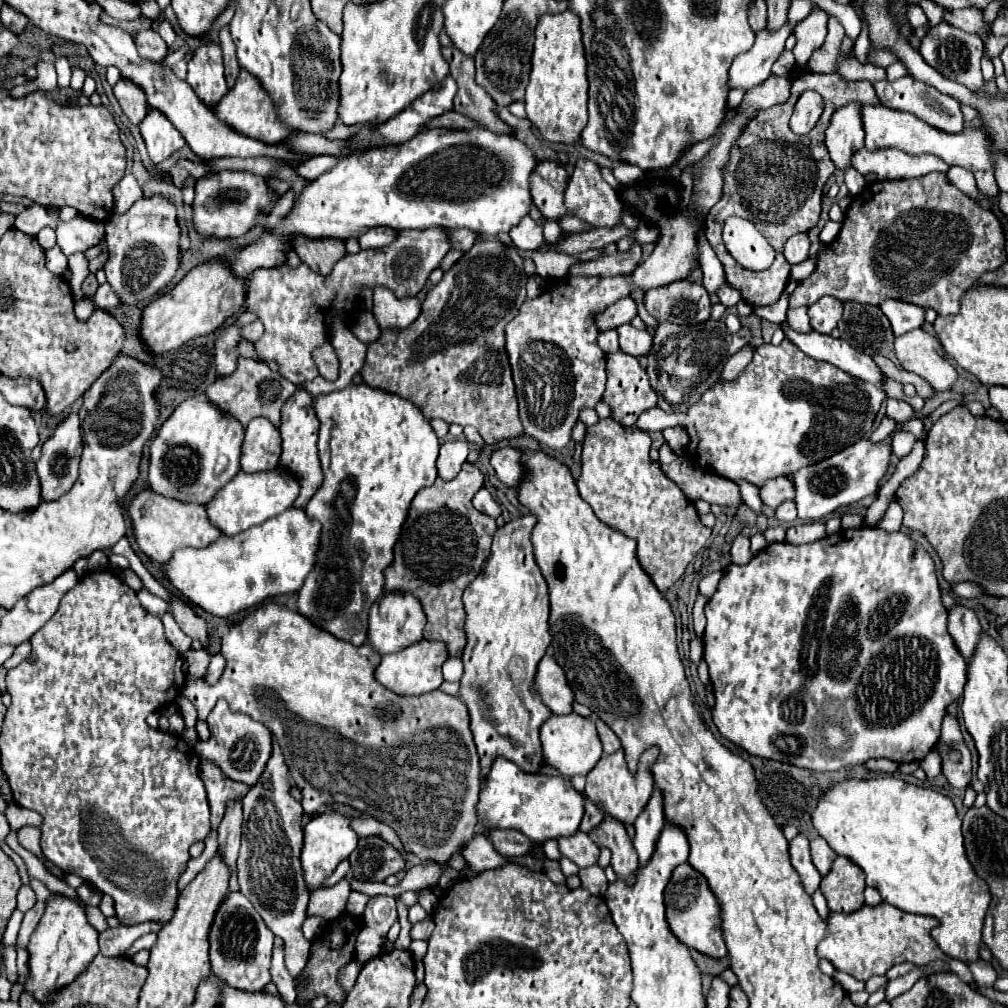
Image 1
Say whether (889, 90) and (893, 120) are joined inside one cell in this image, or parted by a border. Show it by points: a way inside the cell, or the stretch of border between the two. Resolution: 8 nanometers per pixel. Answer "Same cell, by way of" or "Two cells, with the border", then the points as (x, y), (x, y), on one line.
Two cells, with the border (881, 104), (890, 109), (916, 115), (918, 119), (922, 119), (928, 125), (946, 133), (959, 133), (965, 128)

